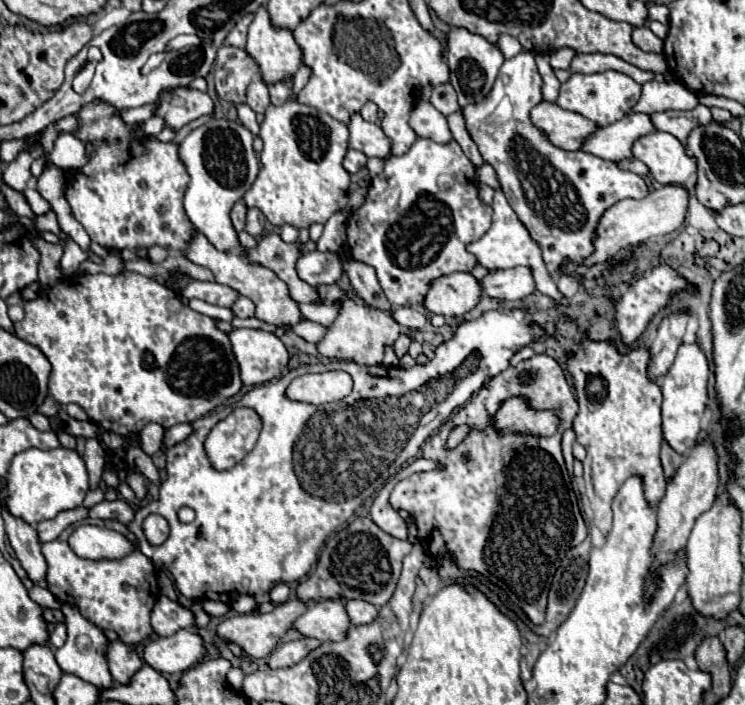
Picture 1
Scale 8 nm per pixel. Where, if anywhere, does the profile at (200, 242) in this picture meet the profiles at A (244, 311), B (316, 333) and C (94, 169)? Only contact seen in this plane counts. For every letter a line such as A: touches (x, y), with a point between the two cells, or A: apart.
A: touches (252, 302)
B: touches (296, 323)
C: touches (190, 242)

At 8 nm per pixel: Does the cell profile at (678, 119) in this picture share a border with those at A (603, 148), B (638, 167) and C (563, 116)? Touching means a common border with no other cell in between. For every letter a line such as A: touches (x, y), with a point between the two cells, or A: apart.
A: touches (652, 122)
B: apart
C: apart

